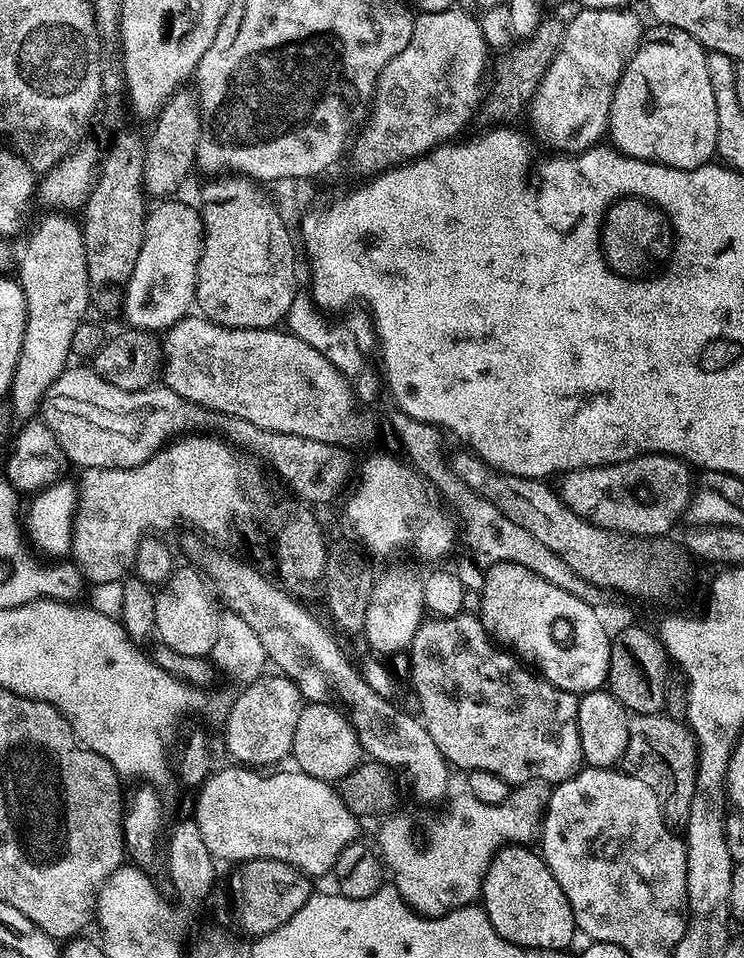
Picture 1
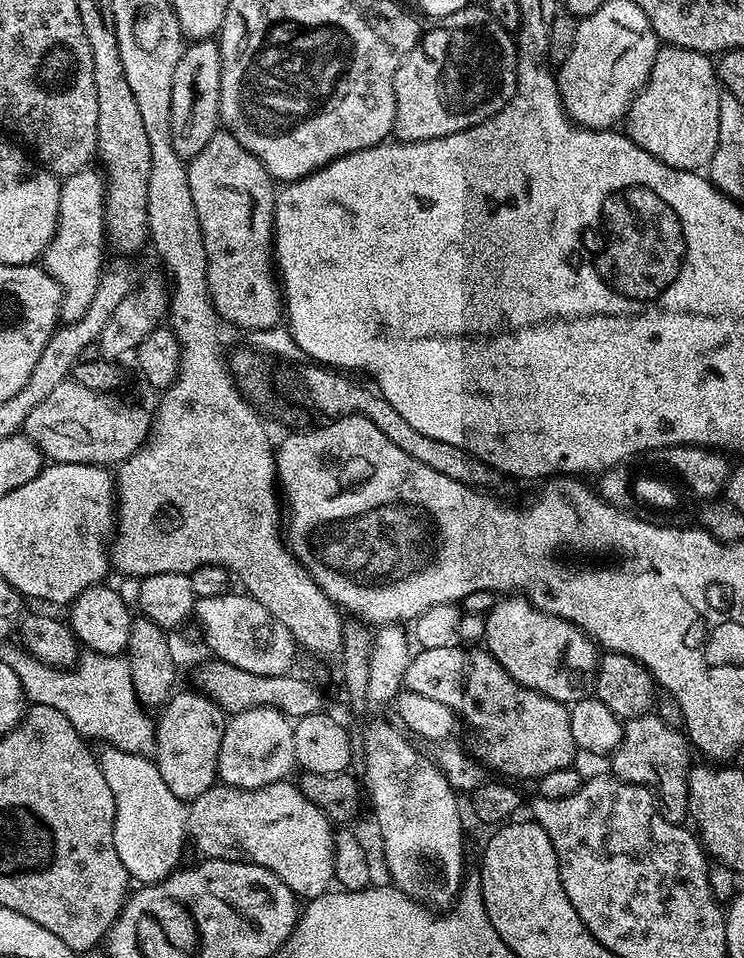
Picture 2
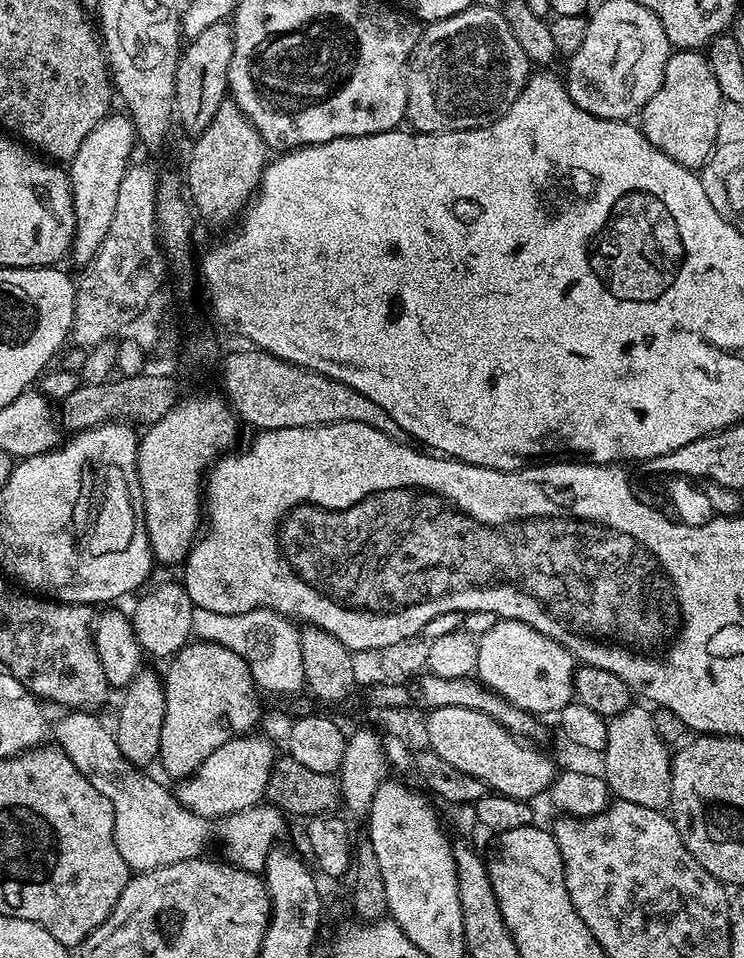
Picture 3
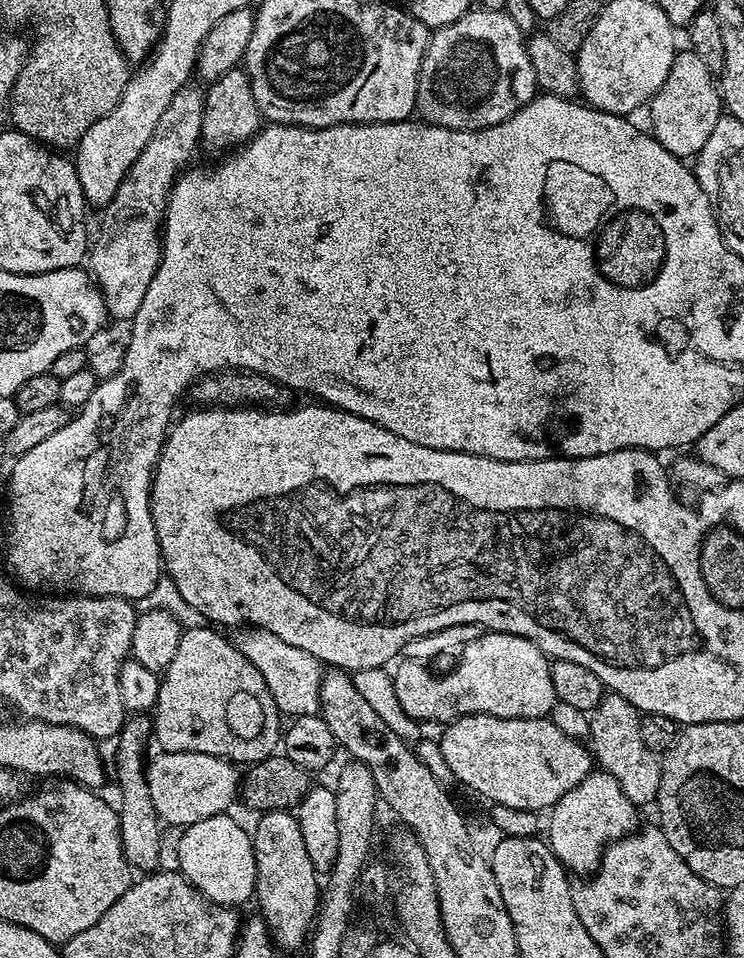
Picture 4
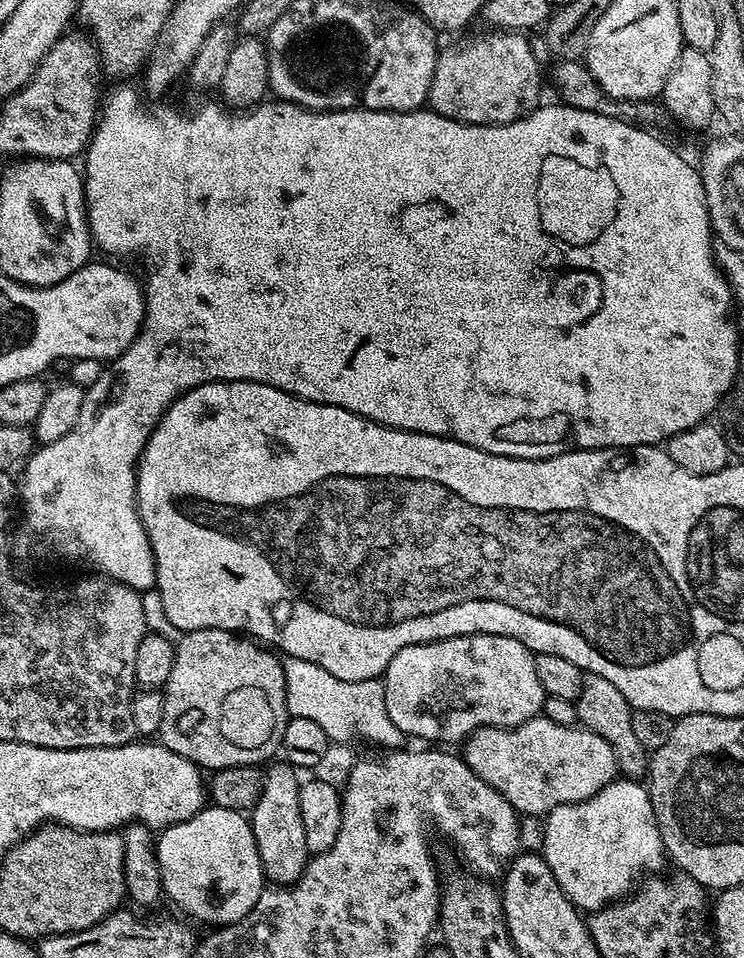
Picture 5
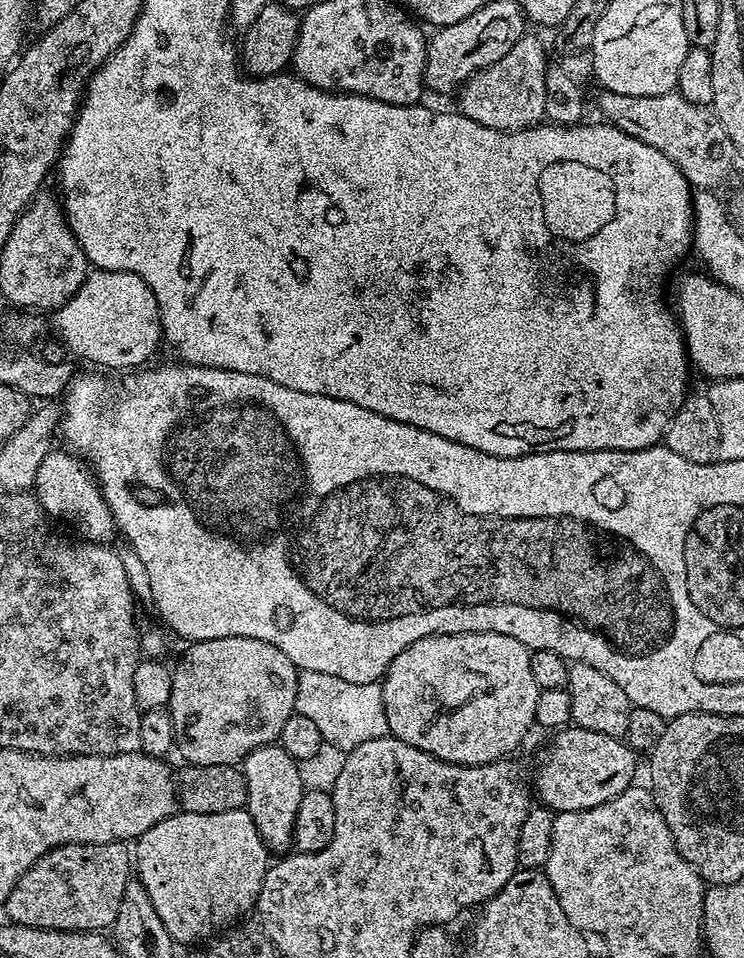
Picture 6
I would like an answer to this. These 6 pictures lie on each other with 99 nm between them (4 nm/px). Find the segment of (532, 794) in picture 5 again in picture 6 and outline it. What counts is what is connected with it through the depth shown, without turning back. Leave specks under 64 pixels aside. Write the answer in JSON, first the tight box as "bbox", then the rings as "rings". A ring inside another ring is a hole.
{"bbox":[534,726,638,813],"rings":[[[575,726],[559,729],[553,736],[556,737],[549,742],[548,749],[544,752],[544,761],[536,768],[536,784],[534,780],[534,796],[543,807],[550,808],[555,813],[590,810],[594,806],[602,806],[602,802],[618,798],[618,794],[633,787],[635,780],[632,779],[636,776],[638,756],[623,739]]]}

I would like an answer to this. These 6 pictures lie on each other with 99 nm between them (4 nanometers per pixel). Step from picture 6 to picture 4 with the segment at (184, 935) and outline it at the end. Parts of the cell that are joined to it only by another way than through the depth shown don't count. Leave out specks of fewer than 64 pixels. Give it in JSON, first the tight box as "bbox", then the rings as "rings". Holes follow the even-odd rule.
{"bbox":[176,814,256,906],"rings":[[[232,814],[223,816],[211,816],[202,818],[202,822],[194,822],[183,829],[180,841],[176,844],[176,860],[181,876],[187,878],[206,898],[210,898],[215,904],[227,904],[229,906],[241,906],[253,899],[256,890],[256,863],[254,862],[254,850],[252,849],[252,837],[249,829],[243,828]]]}

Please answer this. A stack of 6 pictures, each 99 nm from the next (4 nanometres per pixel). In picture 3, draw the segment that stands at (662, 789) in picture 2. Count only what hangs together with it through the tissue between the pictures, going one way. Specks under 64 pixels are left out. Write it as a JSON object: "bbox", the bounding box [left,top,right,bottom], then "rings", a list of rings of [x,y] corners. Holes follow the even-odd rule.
{"bbox":[602,706,672,809],"rings":[[[633,706],[608,720],[606,746],[602,753],[602,775],[608,783],[609,793],[615,799],[638,802],[638,806],[667,809],[672,802],[672,758],[669,745],[664,744],[662,738],[658,738],[658,730],[654,730],[652,714],[647,707],[644,709]]]}

